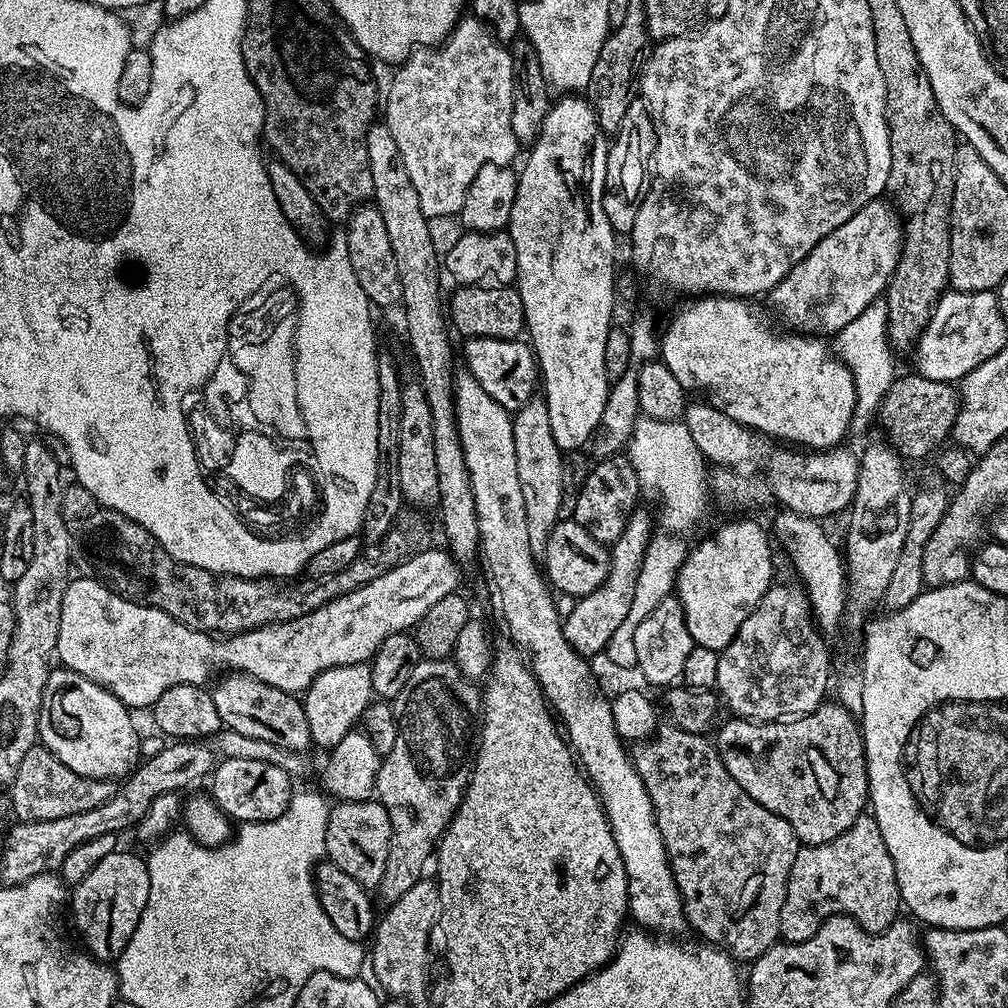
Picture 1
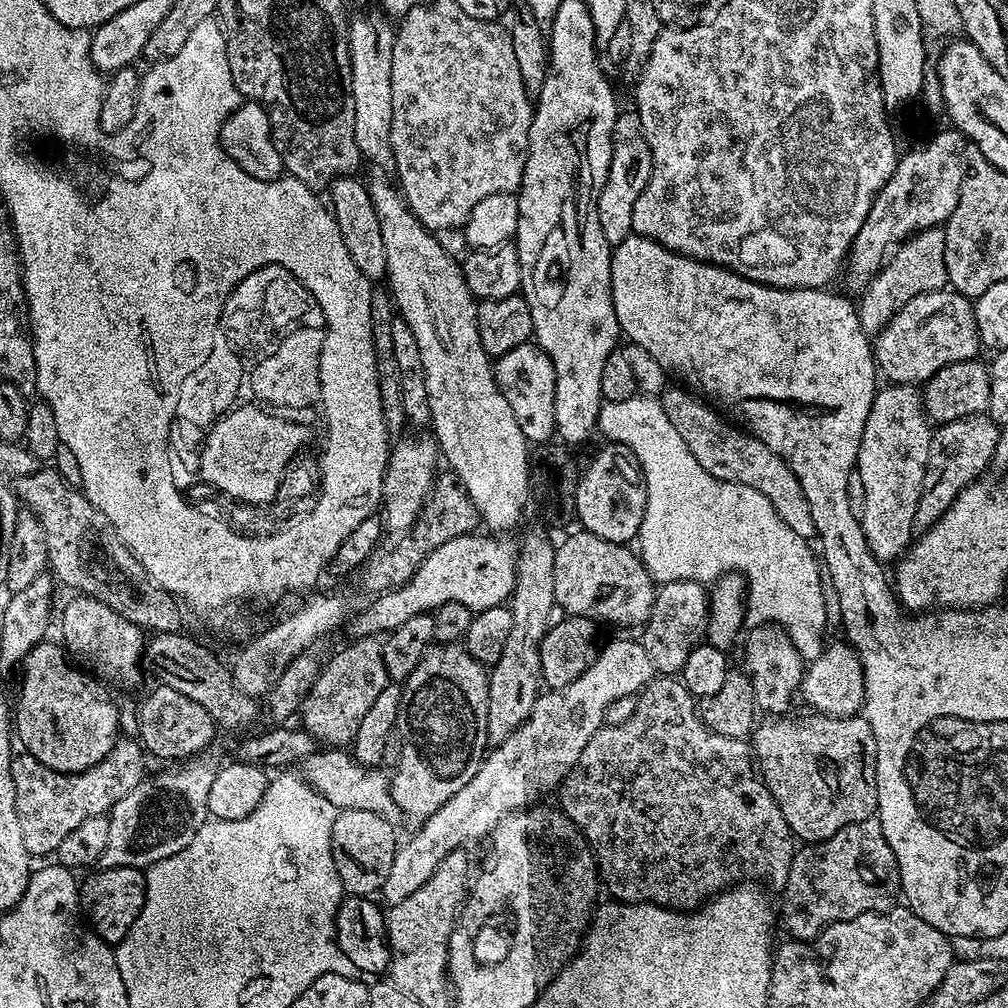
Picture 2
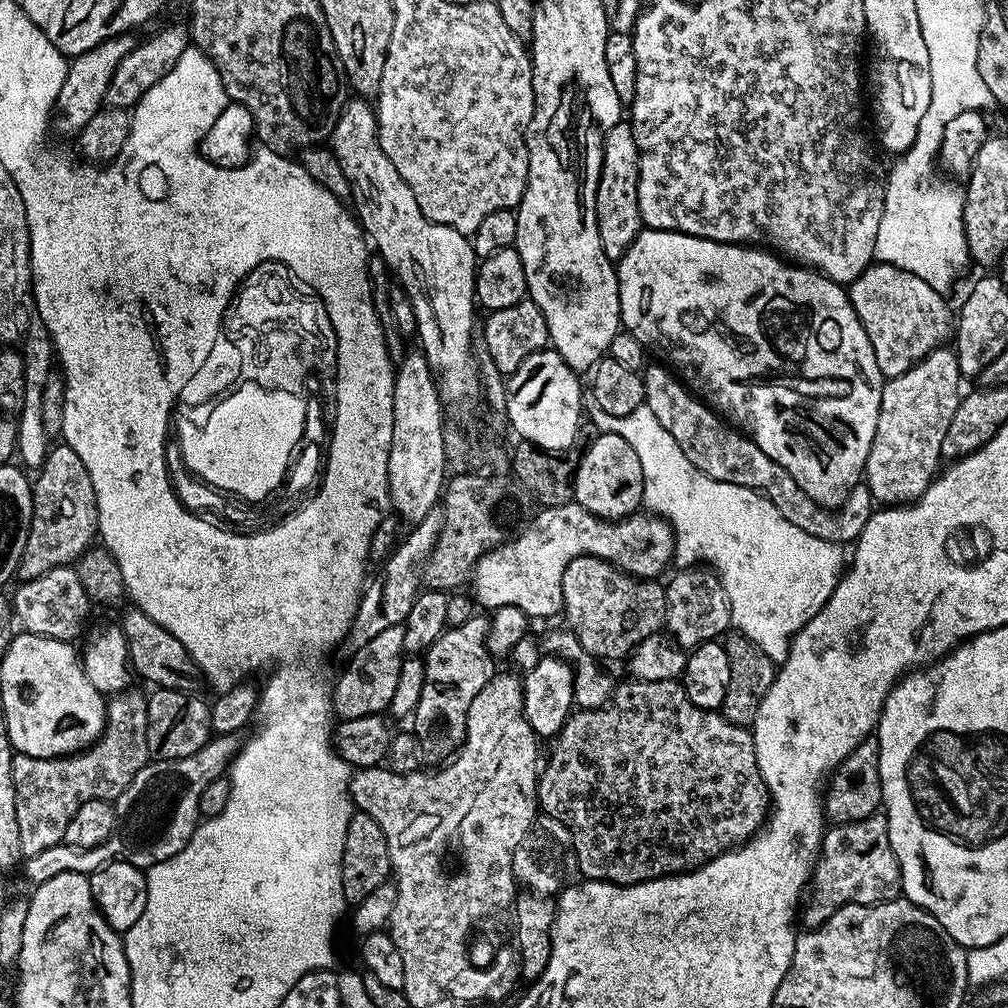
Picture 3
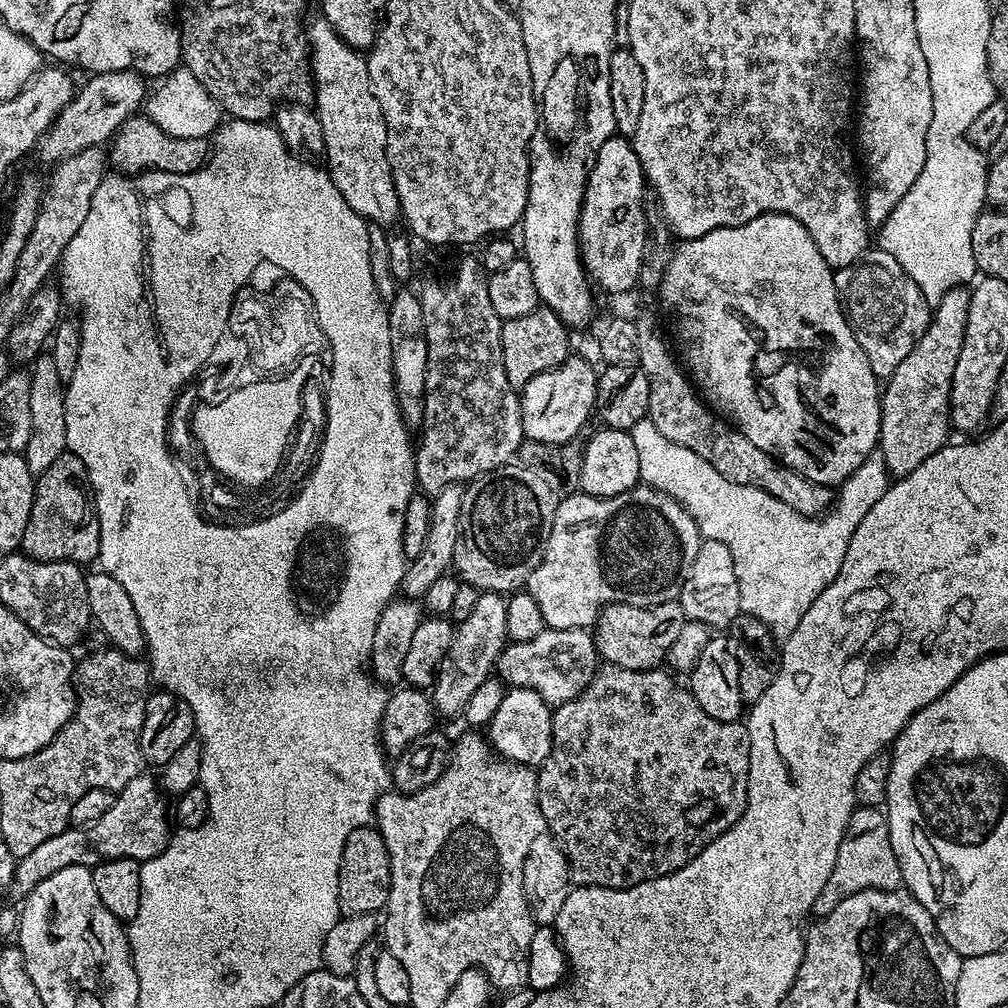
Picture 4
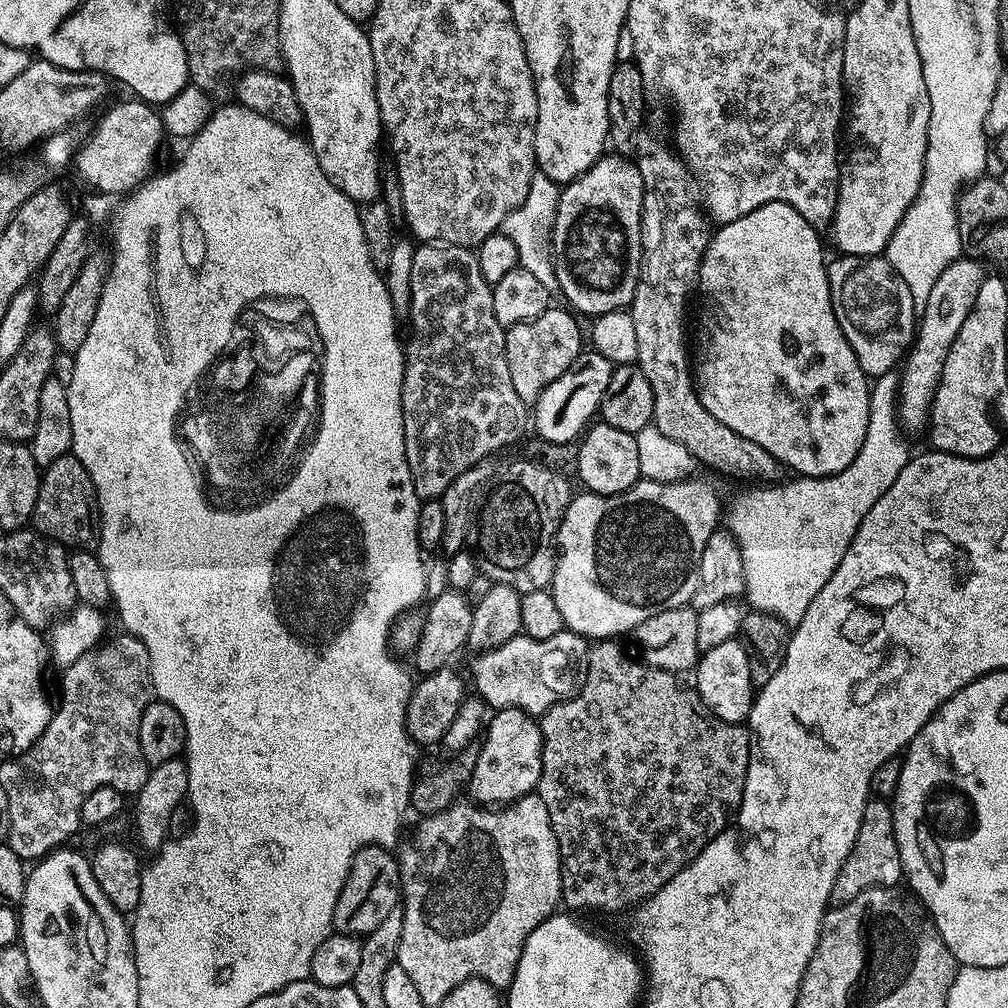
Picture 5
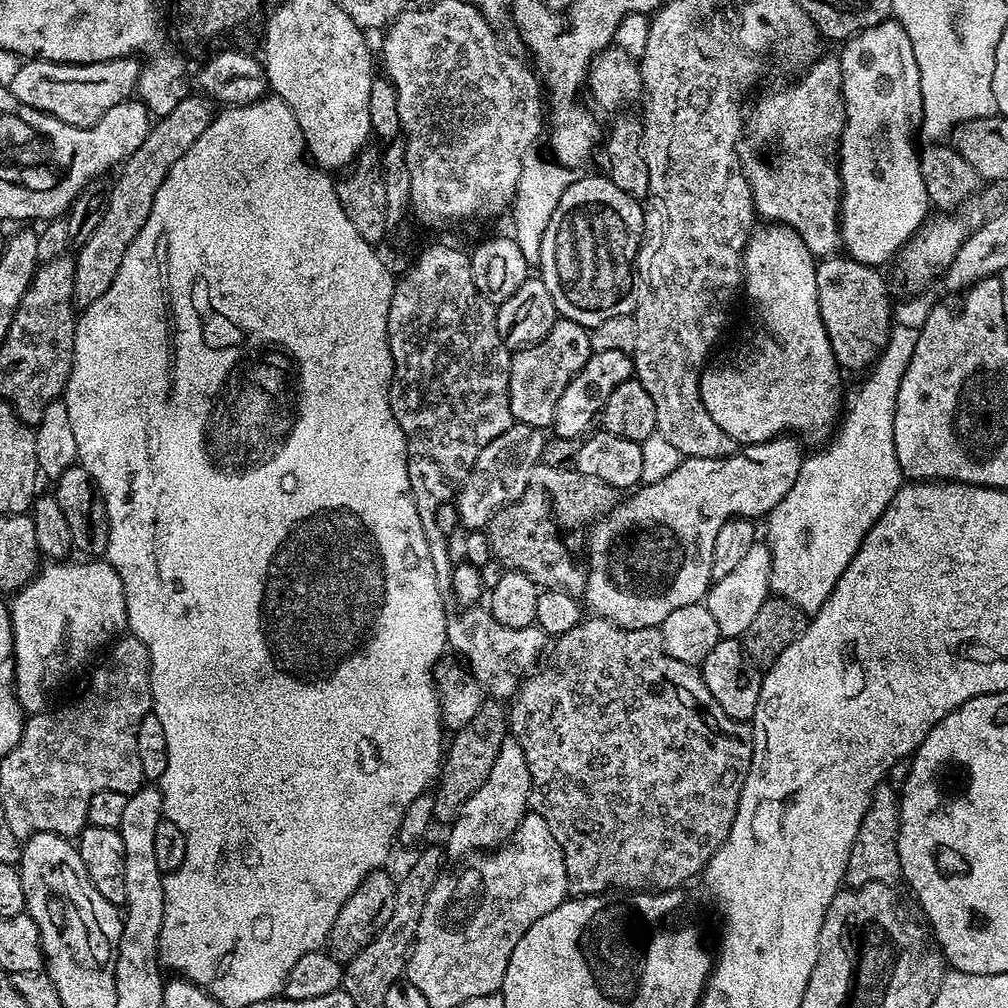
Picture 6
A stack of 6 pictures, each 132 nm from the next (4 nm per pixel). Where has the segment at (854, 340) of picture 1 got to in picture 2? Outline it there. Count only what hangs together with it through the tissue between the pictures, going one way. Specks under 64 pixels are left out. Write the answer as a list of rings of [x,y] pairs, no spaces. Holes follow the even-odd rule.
[[[943,227],[926,228],[923,232],[909,236],[891,253],[884,267],[863,289],[864,297],[858,300],[862,330],[869,334],[879,333],[896,311],[906,302],[910,302],[910,298],[921,296],[924,292],[943,289],[947,284],[946,242]]]

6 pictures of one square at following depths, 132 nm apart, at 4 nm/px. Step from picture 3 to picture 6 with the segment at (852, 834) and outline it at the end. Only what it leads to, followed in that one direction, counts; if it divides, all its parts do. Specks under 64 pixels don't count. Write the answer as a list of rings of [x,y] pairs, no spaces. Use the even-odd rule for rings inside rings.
[[[881,782],[870,798],[870,806],[862,818],[862,826],[858,826],[858,838],[854,838],[854,846],[850,850],[850,858],[844,871],[844,884],[847,887],[861,888],[867,884],[895,885],[901,879],[898,858],[899,829],[900,798],[897,789]]]

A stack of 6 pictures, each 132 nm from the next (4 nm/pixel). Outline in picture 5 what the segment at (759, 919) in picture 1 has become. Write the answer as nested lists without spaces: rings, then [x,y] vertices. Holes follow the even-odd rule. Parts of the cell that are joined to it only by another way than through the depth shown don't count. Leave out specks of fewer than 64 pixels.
[[[615,639],[597,640],[589,647],[588,650],[588,669],[584,675],[584,684],[580,691],[573,695],[571,700],[562,700],[559,704],[555,704],[553,708],[548,709],[543,716],[539,717],[538,723],[540,733],[542,734],[542,774],[538,785],[538,795],[542,798],[542,802],[546,802],[546,814],[550,814],[550,826],[554,830],[554,834],[558,838],[558,850],[560,851],[560,895],[562,897],[563,907],[565,909],[576,910],[572,908],[597,908],[600,912],[620,912],[623,908],[629,910],[635,909],[644,903],[645,900],[651,898],[658,890],[662,890],[662,886],[666,886],[666,882],[670,882],[670,878],[674,878],[674,874],[678,874],[681,870],[691,862],[697,854],[699,854],[705,846],[716,837],[719,832],[723,832],[733,819],[734,813],[742,802],[742,794],[744,793],[744,779],[746,778],[746,770],[748,769],[748,759],[752,753],[752,738],[749,729],[744,724],[731,724],[730,722],[722,722],[722,718],[718,718],[709,708],[704,705],[702,698],[691,687],[679,688],[676,685],[677,677],[671,672],[662,670],[661,668],[651,668],[649,664],[641,662],[639,659],[631,660],[624,653],[624,648]]]

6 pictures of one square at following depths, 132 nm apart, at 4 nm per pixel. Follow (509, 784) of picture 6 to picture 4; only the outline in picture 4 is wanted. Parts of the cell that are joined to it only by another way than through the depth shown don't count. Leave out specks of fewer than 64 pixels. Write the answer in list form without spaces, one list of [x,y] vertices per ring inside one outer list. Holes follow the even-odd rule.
[[[509,687],[504,693],[502,704],[495,711],[491,723],[487,725],[487,739],[497,756],[503,756],[515,764],[526,764],[530,768],[539,769],[550,754],[552,714],[553,709],[535,688]]]

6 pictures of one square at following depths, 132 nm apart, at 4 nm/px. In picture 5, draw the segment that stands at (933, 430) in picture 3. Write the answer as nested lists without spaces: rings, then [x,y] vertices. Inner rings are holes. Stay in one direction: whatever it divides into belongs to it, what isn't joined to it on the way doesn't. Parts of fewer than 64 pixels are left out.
[[[976,258],[958,259],[950,266],[946,266],[946,270],[942,270],[938,282],[934,282],[934,287],[930,289],[926,310],[919,313],[918,327],[902,364],[904,372],[899,373],[898,415],[905,429],[923,429],[928,423],[928,411],[932,408],[932,399],[942,378],[946,354],[950,354],[950,346],[958,330],[962,330],[962,322],[966,322],[970,314],[978,298],[978,290],[982,290],[982,282],[986,275],[986,269],[983,267],[985,268],[985,265]]]

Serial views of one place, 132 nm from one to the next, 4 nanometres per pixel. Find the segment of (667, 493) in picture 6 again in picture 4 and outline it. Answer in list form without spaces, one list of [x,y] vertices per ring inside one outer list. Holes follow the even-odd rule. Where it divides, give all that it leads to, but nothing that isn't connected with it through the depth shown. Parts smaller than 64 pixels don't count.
[[[637,486],[630,489],[629,492],[623,492],[617,496],[585,496],[583,494],[565,496],[557,503],[552,529],[544,547],[544,557],[534,570],[534,574],[530,574],[526,591],[534,598],[534,602],[538,602],[538,606],[542,610],[542,618],[547,627],[557,628],[558,630],[570,630],[571,628],[588,630],[595,625],[600,610],[606,607],[607,604],[629,604],[630,606],[645,608],[662,602],[670,602],[671,600],[679,601],[682,582],[686,582],[686,574],[690,574],[690,566],[694,566],[694,558],[698,558],[701,539],[694,518],[690,518],[690,514],[678,501],[647,486]]]

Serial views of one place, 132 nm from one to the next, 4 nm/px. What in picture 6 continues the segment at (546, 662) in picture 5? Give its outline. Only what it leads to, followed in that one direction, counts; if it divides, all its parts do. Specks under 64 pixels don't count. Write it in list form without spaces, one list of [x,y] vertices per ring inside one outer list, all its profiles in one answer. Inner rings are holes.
[[[484,606],[465,607],[448,621],[447,647],[451,651],[453,648],[457,652],[453,653],[468,665],[468,669],[476,675],[480,685],[484,687],[485,693],[489,697],[496,696],[492,698],[500,702],[515,696],[516,689],[522,683],[522,677],[533,667],[532,659],[539,654],[540,647],[544,643],[546,637],[539,628],[502,626],[502,622],[495,620]]]

